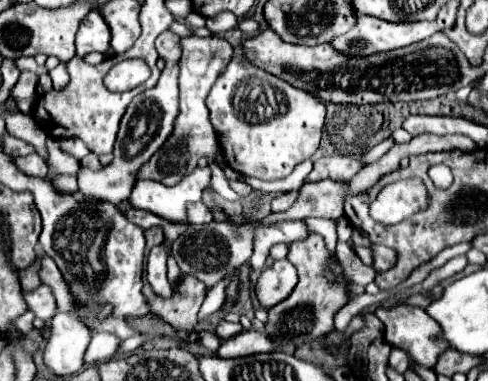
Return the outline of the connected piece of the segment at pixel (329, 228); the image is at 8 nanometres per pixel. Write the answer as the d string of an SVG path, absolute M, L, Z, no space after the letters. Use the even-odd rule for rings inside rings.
M306 218L303 221L310 227L310 230L320 233L326 241L326 247L330 251L330 261L334 261L334 251L336 251L336 241L338 241L338 223L334 220L322 218Z

